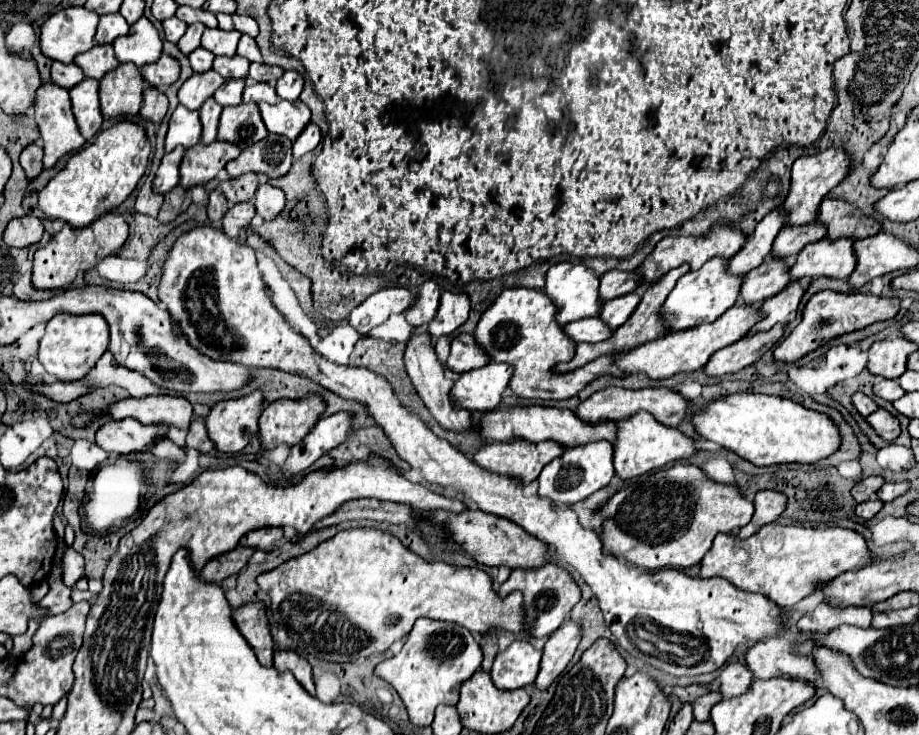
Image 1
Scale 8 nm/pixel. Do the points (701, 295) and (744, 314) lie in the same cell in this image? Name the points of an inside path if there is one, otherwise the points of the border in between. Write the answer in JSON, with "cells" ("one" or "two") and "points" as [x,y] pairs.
{"cells":"two","points":[[669,331],[675,332],[692,329],[702,324],[714,323],[724,312],[733,307],[739,299]]}

